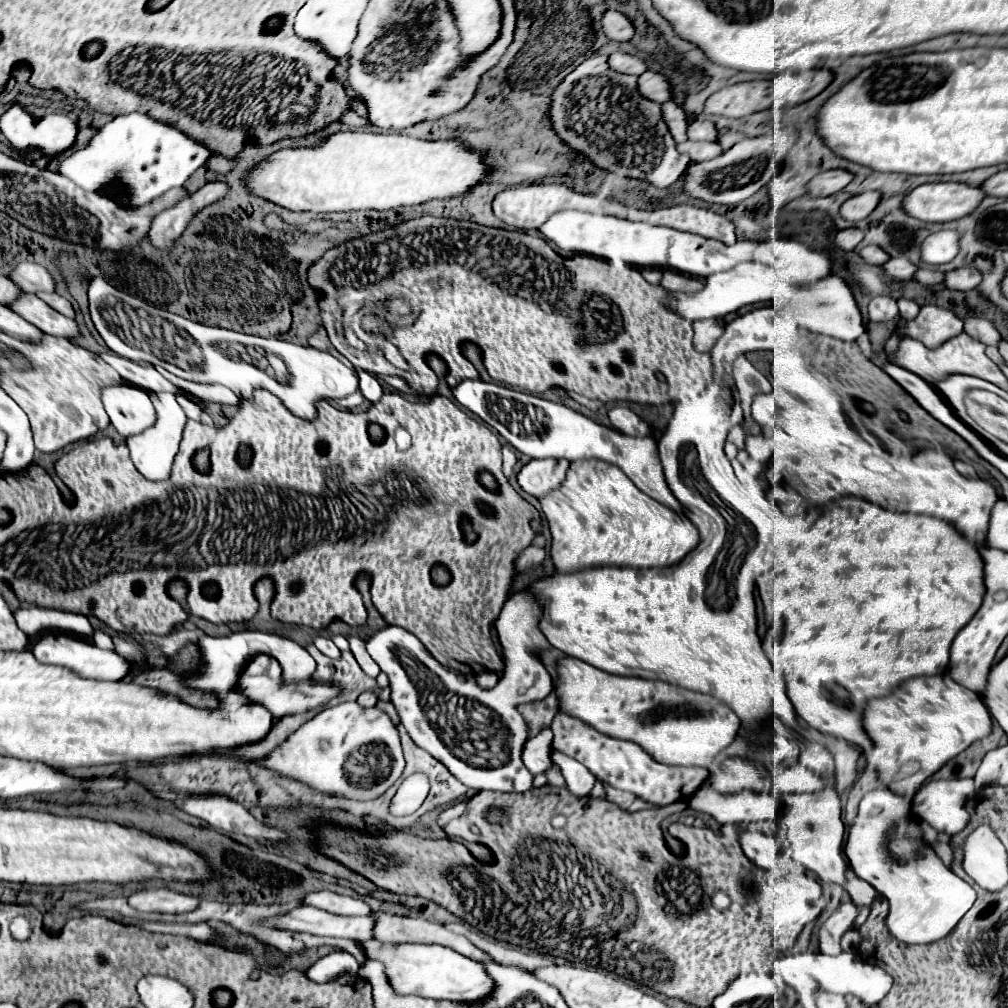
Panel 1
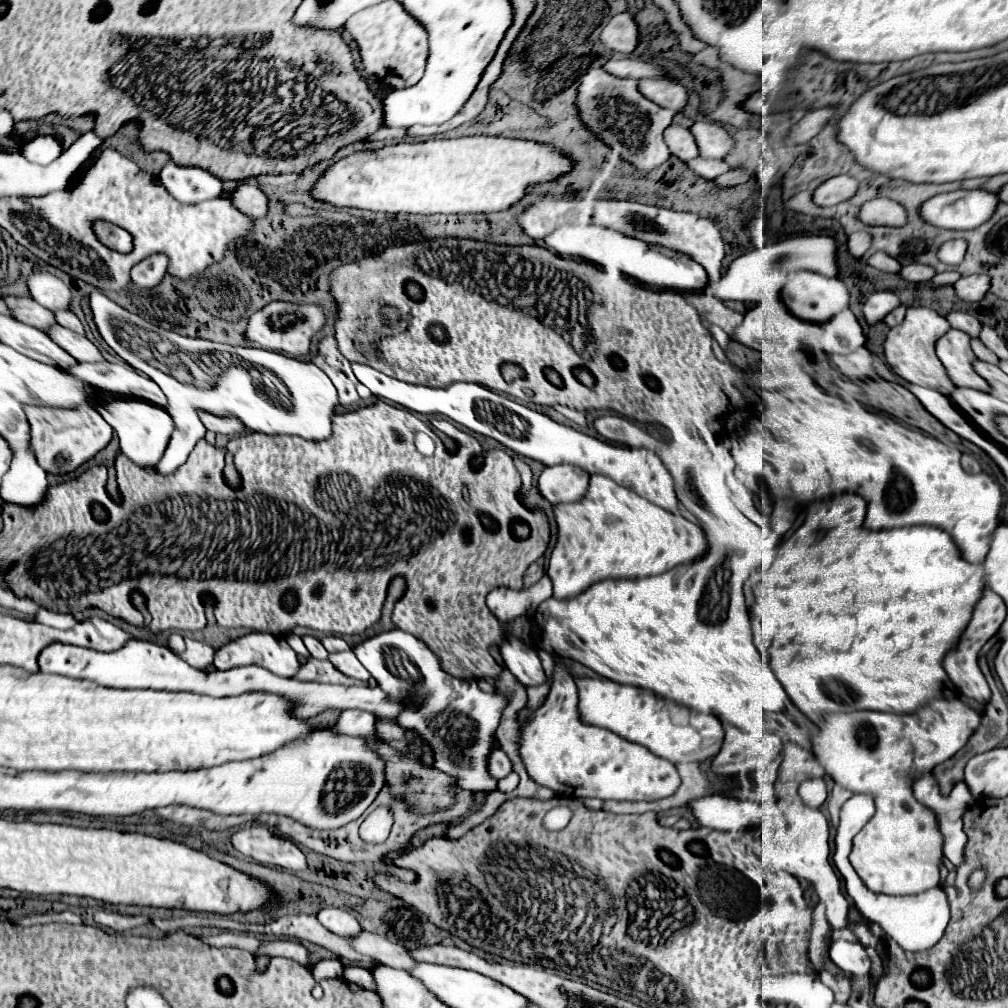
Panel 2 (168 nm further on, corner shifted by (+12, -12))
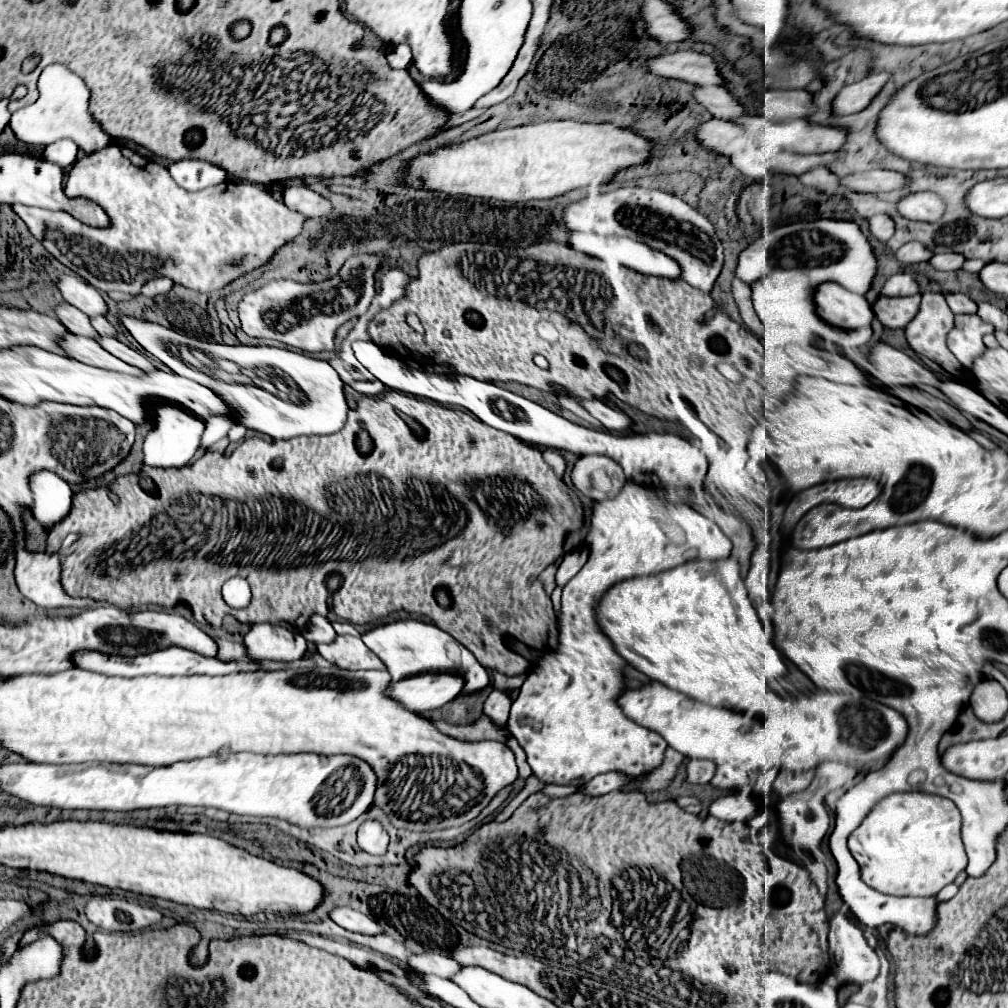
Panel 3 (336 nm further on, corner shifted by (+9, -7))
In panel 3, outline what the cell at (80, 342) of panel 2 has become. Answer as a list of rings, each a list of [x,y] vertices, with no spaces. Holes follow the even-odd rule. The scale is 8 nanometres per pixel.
[[[99,335],[99,337],[93,337],[93,341],[97,341],[105,351],[109,351],[109,353],[115,355],[117,359],[121,359],[121,361],[133,365],[133,367],[139,367],[139,369],[143,369],[143,371],[155,369],[153,363],[151,363],[145,355],[141,355],[139,351],[135,351],[135,349],[131,349],[131,347],[127,347],[127,345],[123,345],[123,343],[119,343],[119,341],[113,339],[113,337],[103,337],[103,335]]]

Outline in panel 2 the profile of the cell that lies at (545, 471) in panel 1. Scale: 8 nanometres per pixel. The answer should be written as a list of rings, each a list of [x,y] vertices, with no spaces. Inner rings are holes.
[[[560,464],[546,468],[538,478],[538,488],[542,496],[554,504],[578,502],[586,496],[590,474],[578,466]]]

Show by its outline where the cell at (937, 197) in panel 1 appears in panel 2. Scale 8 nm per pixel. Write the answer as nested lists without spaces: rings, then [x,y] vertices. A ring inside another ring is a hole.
[[[956,190],[926,200],[920,208],[928,224],[948,230],[972,230],[992,218],[1000,200],[988,190]]]

